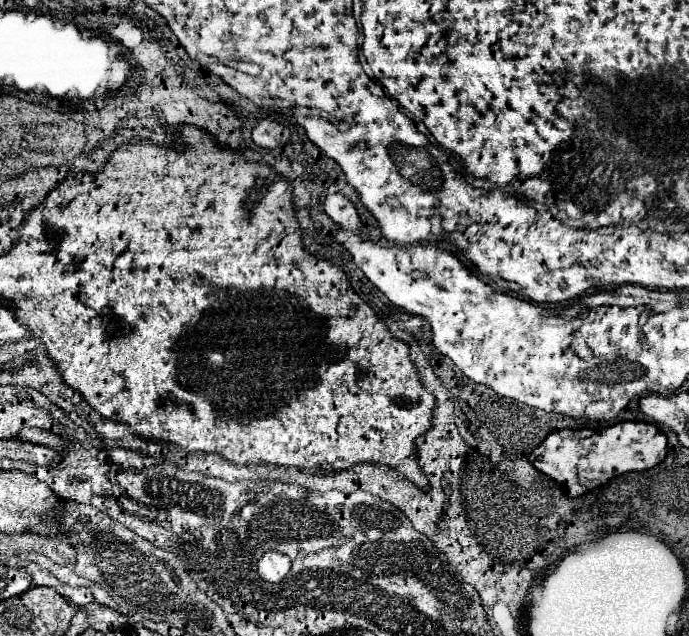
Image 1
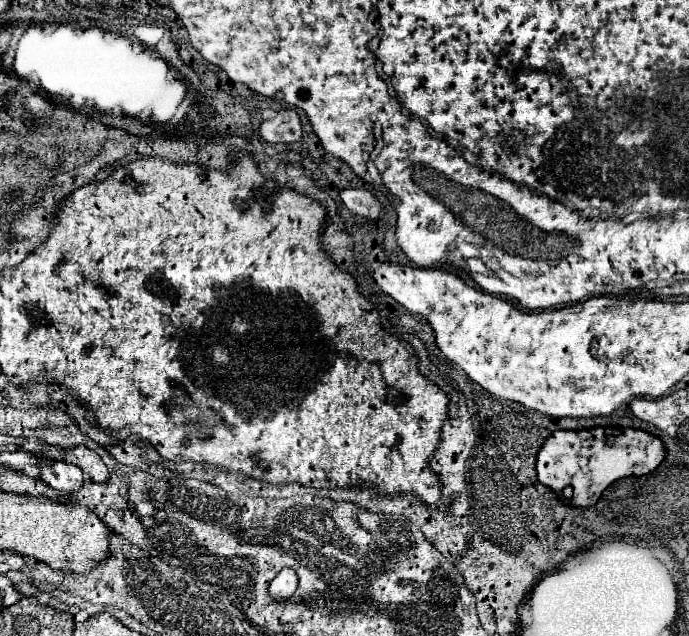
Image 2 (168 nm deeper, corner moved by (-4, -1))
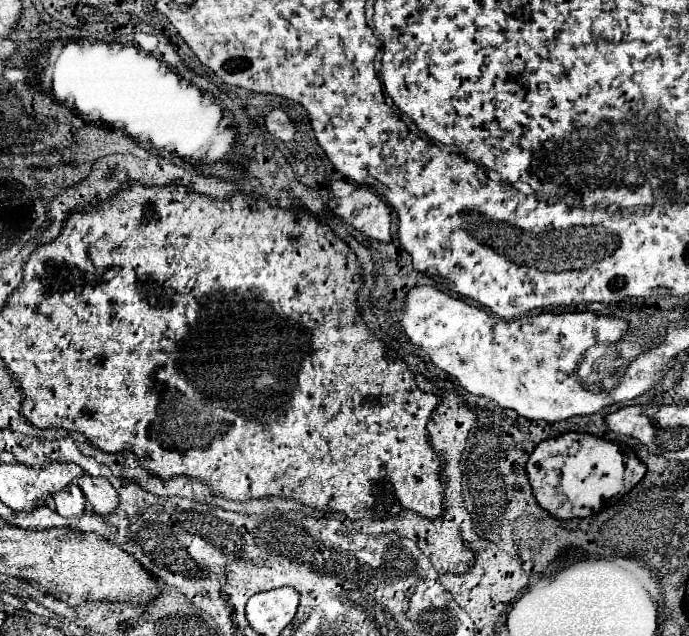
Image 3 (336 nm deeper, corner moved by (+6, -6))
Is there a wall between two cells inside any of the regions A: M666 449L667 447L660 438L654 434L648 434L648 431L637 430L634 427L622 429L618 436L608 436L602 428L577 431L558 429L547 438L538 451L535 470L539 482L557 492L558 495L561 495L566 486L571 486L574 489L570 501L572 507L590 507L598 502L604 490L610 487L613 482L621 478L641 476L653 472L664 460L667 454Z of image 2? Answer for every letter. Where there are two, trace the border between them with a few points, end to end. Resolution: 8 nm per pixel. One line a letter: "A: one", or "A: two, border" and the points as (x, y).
A: one

